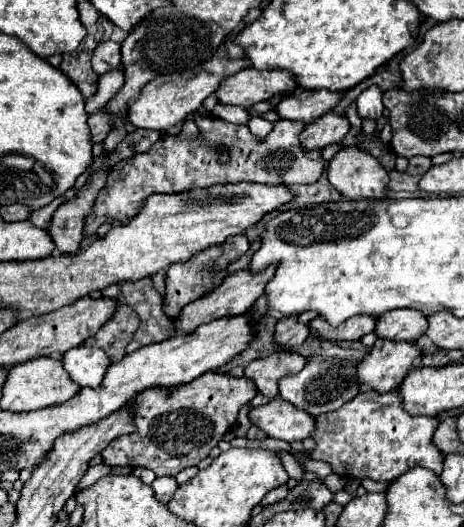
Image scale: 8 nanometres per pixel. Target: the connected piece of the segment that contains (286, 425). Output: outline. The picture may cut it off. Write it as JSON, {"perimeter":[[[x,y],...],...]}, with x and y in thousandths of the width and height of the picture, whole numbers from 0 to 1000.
{"perimeter":[[[606,755],[584,759],[575,770],[545,774],[537,793],[575,827],[606,831],[614,839],[649,839],[657,831],[670,831],[679,816],[679,793],[670,786],[636,774],[627,763],[614,763]]]}

